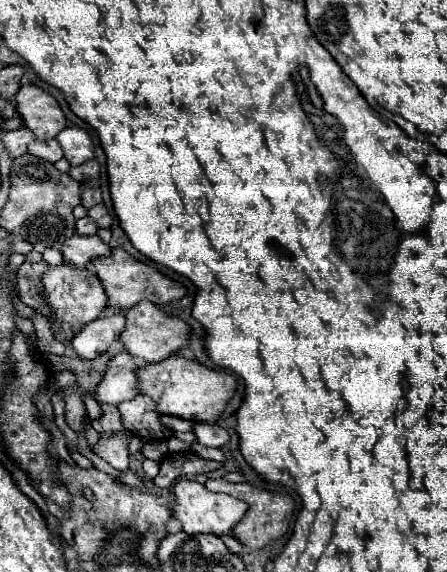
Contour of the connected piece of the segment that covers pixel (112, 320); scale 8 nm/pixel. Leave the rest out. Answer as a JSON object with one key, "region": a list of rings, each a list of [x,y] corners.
{"region":[[[124,313],[98,317],[74,335],[72,347],[82,359],[94,359],[106,353],[106,349],[118,341],[120,331],[124,331]]]}

